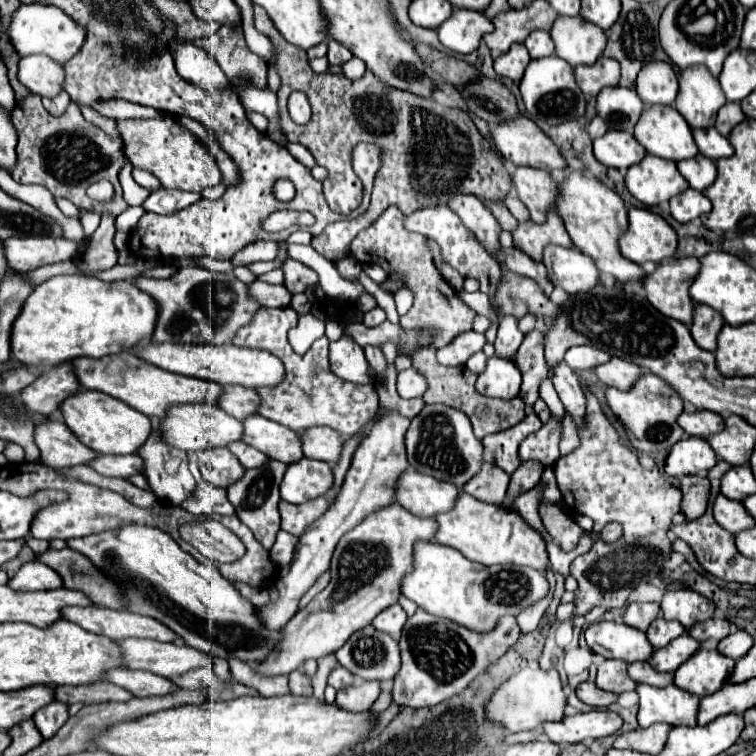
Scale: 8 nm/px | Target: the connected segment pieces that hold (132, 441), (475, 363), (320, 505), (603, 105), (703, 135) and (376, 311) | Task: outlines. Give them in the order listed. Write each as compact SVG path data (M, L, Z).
M82 389L78 395L72 395L62 403L62 415L64 423L74 431L74 435L92 451L100 455L128 455L136 453L148 435L152 433L150 419L142 415L140 411L134 411L130 405L122 403L120 399L114 399L100 391L88 391Z
M480 351L478 355L472 355L472 357L468 359L466 367L478 375L478 373L482 373L482 371L484 371L484 367L486 367L486 359L488 359L488 357Z
M324 497L310 499L302 505L290 505L288 501L280 501L278 509L280 509L281 529L300 537L308 525L328 509L328 501Z
M604 87L596 97L596 113L610 129L632 133L642 109L644 105L638 93L626 87Z
M716 127L694 129L694 141L696 141L700 153L714 159L714 161L722 159L722 157L730 157L734 153L734 147L730 145L728 137L720 135L716 131Z
M374 307L374 309L363 315L362 323L367 327L375 327L384 322L384 319L386 319L386 313L384 313L384 309L380 309L380 307Z

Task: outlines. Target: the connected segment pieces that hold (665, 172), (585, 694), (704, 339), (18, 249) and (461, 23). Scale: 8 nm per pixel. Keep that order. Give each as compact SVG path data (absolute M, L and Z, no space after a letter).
M648 153L640 163L628 169L626 187L642 205L652 207L686 191L688 183L674 161Z
M584 681L576 687L576 695L580 701L584 701L586 705L592 705L592 707L608 707L610 703L614 703L618 697L616 695L610 695L602 689L598 689L592 681Z
M696 305L692 337L698 347L714 353L718 347L718 333L722 327L724 327L724 321L722 321L722 315L718 315L718 311L714 311L712 307Z
M14 237L6 239L4 247L8 267L20 273L30 273L48 263L76 259L80 243L64 237Z
M454 9L452 15L438 27L444 47L454 53L472 53L478 49L482 37L494 31L492 21L478 11Z

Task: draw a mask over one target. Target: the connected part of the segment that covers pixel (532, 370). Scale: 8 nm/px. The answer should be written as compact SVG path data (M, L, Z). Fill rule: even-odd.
M540 329L528 333L514 355L514 365L522 373L522 389L520 397L526 407L532 407L538 399L538 387L544 379L548 379L548 367L544 359L544 335Z

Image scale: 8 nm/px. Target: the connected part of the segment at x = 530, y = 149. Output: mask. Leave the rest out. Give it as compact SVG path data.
M528 117L490 127L492 137L504 155L516 167L534 167L544 171L566 169L566 159L554 141Z

